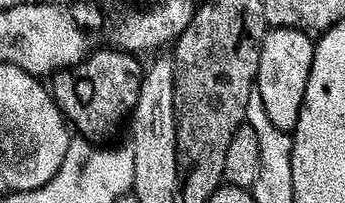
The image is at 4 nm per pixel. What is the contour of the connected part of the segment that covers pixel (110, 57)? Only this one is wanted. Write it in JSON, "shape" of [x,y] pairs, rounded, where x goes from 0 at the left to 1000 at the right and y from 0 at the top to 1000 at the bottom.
{"shape":[[[339,236],[316,241],[275,241],[249,300],[212,345],[165,350],[151,384],[157,498],[191,567],[200,616],[252,690],[325,675],[362,601],[368,616],[380,596],[394,512],[406,493],[417,379],[417,325],[400,310],[409,300],[391,271]]]}

